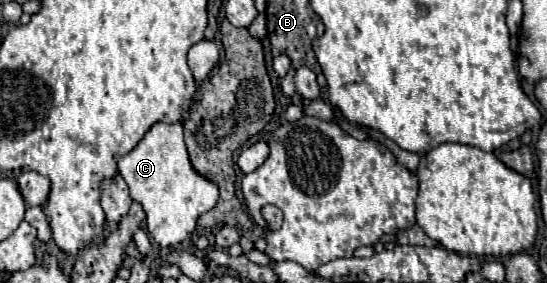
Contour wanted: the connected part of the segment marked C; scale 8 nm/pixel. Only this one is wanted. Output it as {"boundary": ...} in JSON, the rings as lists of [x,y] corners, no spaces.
{"boundary":[[[157,122],[129,154],[115,156],[115,160],[119,174],[129,186],[131,200],[139,202],[147,214],[147,232],[161,248],[173,248],[191,238],[197,218],[219,200],[217,184],[205,180],[199,172],[193,172],[193,164],[189,164],[181,122]]]}

